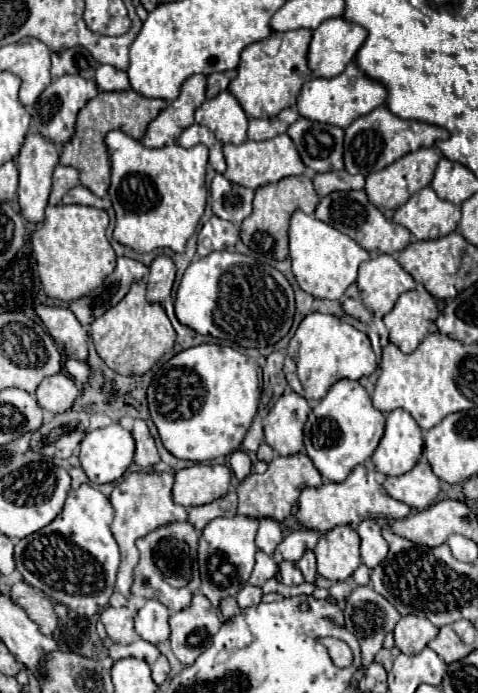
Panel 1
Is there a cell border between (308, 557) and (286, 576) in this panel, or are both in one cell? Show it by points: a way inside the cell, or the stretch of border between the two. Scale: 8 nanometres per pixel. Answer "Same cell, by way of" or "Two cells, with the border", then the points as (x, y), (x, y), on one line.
Two cells, with the border (296, 563), (296, 565), (301, 569), (301, 572), (303, 573), (304, 579), (306, 581)

